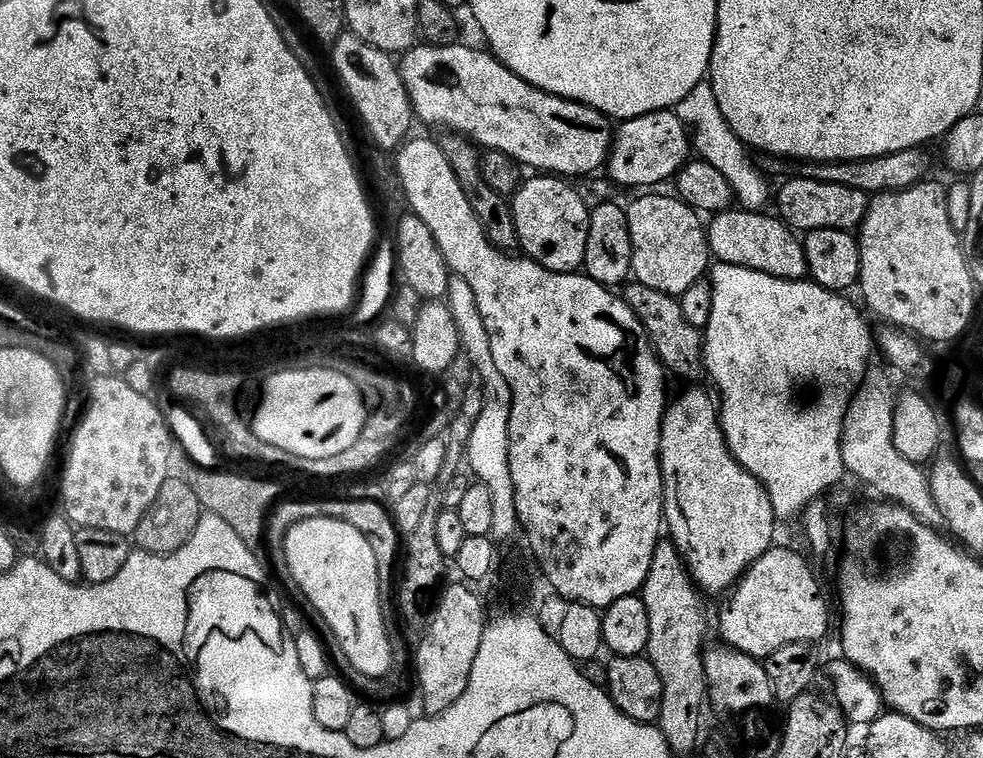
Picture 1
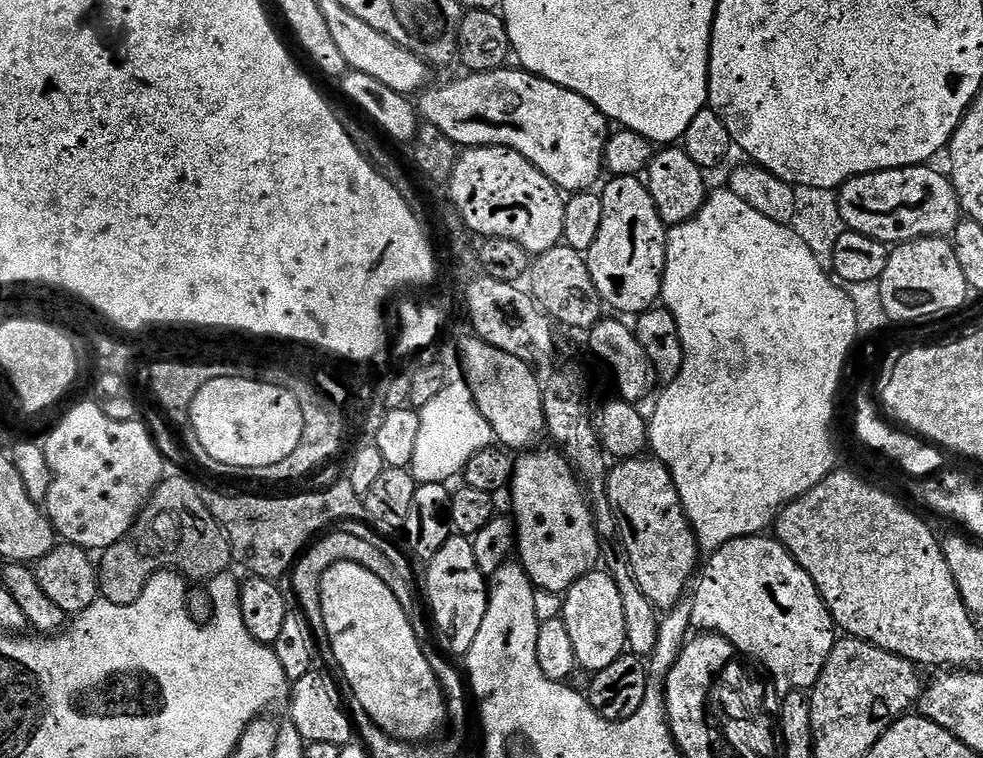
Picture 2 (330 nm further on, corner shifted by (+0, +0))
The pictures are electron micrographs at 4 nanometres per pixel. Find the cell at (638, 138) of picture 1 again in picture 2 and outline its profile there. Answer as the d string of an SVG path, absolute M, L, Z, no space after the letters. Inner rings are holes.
M516 66L495 68L492 72L464 74L461 80L452 80L441 88L434 88L419 97L419 115L427 123L442 130L442 134L446 134L446 138L453 140L461 149L508 148L511 152L522 154L522 158L546 174L546 178L550 178L550 182L554 182L564 194L587 192L597 187L596 179L600 172L605 171L604 147L608 144L610 121L600 113L598 106L582 98L582 94L566 90Z

